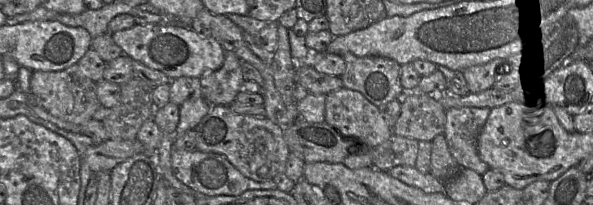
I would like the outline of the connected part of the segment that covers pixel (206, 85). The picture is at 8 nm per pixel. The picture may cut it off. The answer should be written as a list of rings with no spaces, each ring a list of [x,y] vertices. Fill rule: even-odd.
[[[225,51],[223,65],[218,70],[200,77],[202,96],[211,106],[233,103],[243,83],[242,60],[231,51]]]

